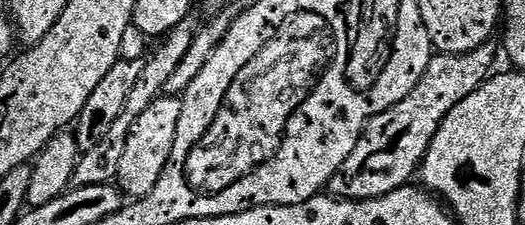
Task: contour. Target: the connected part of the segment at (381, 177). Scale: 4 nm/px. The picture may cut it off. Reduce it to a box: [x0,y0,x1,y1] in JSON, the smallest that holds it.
[328,46,494,199]

